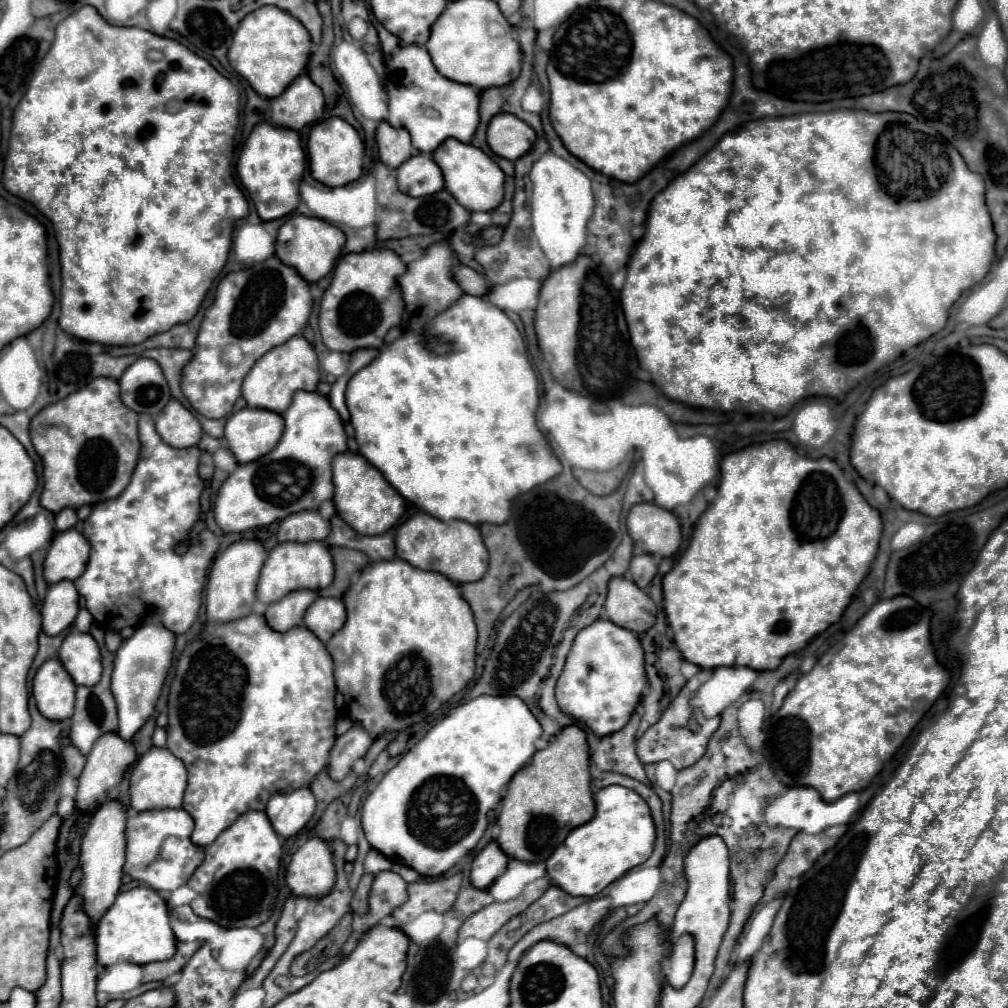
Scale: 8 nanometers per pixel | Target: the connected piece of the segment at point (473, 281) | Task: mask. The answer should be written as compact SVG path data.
M457 264L453 268L453 280L459 284L459 288L465 294L473 294L473 296L483 296L489 288L485 284L485 278L481 274L477 274L473 268L465 266L465 264Z

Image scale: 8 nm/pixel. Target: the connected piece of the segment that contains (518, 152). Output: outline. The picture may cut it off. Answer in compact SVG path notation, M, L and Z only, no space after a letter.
M501 114L491 120L487 128L487 142L495 154L515 162L533 148L535 132L517 116Z

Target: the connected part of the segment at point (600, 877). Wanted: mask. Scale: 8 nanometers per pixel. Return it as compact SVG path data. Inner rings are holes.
M617 784L601 788L595 794L595 808L595 816L581 828L569 832L565 842L547 860L549 878L571 896L597 896L627 870L643 864L653 852L655 824L647 802L637 792Z

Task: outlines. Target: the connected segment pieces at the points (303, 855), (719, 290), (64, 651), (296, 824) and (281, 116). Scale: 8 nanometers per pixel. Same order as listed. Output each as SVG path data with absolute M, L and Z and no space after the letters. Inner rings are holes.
M319 836L309 838L291 858L285 880L295 896L325 896L333 888L333 854L329 842Z
M831 110L807 112L795 116L761 118L747 122L741 130L725 134L699 162L677 176L661 190L649 208L645 236L637 244L625 280L621 302L627 312L629 334L641 368L653 372L653 382L673 400L695 408L771 412L785 416L799 400L809 396L843 398L863 378L875 374L885 364L897 360L907 348L927 340L945 328L951 306L963 290L981 282L995 256L995 230L985 204L985 182L971 172L955 150L935 128L919 122L905 112L867 112L867 110Z
M77 630L71 632L63 640L57 658L65 664L77 686L93 686L97 680L101 680L101 650L91 634Z
M295 788L291 792L275 792L265 808L277 834L295 836L315 812L315 796L311 788Z
M307 72L297 76L289 88L273 98L273 114L271 122L281 124L285 128L301 130L303 126L319 120L323 116L325 108L325 98L323 92L313 80L309 78Z

